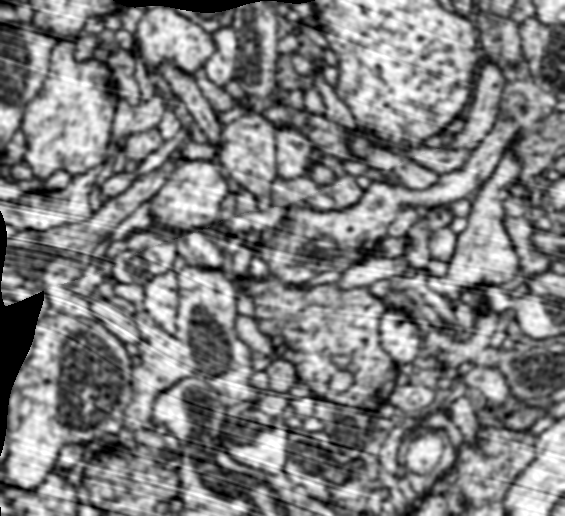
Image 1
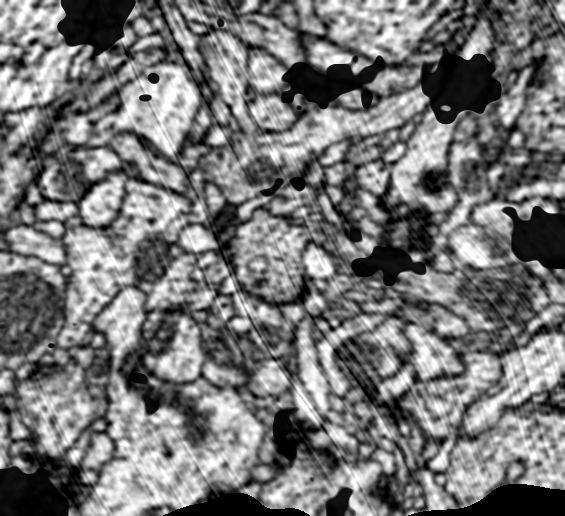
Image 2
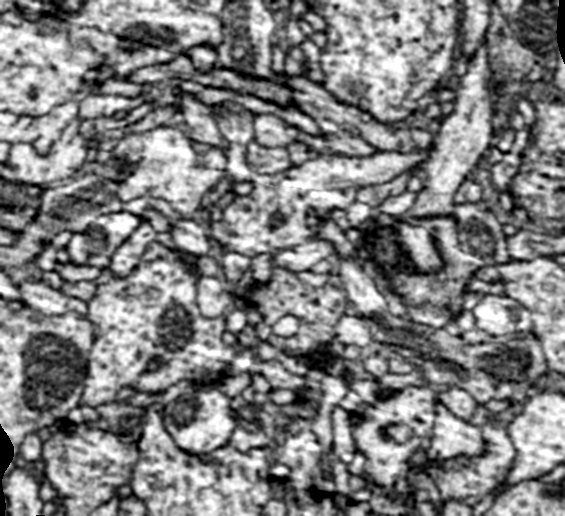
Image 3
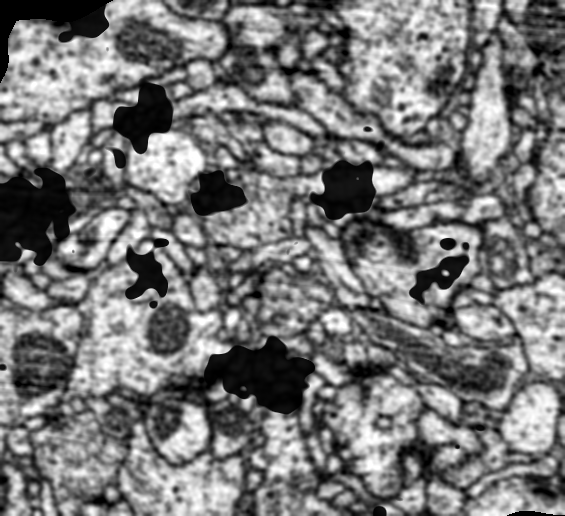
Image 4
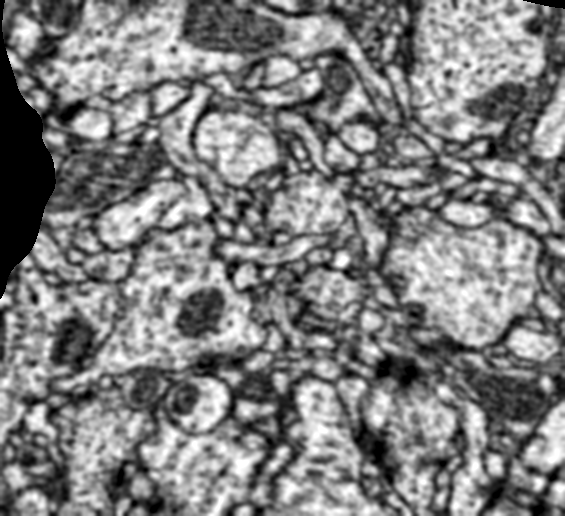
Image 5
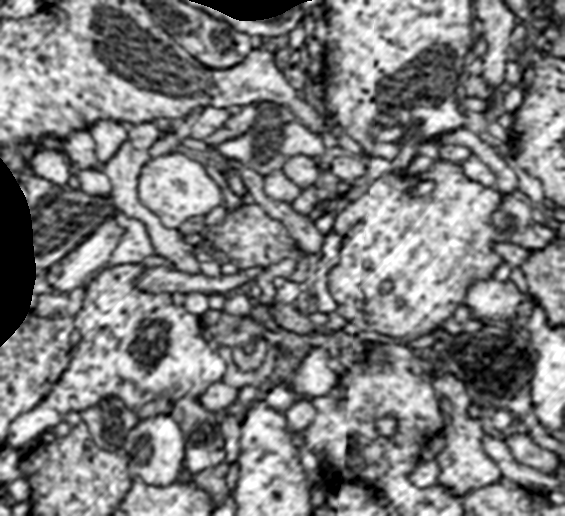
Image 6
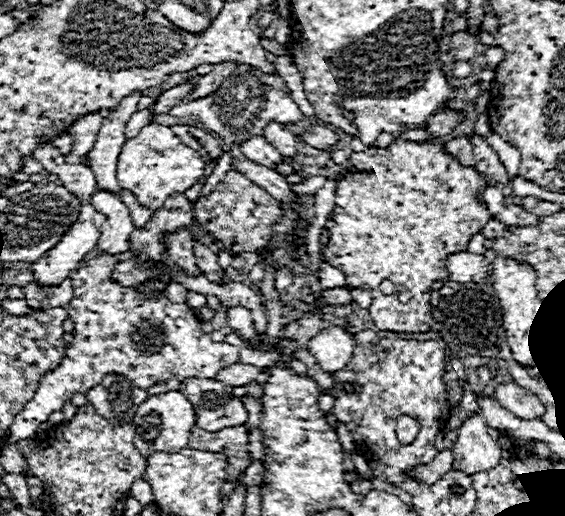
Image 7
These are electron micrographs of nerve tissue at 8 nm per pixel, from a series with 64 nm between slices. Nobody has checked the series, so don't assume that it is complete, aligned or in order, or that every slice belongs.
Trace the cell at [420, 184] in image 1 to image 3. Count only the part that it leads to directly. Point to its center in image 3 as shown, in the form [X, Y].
[352, 146]

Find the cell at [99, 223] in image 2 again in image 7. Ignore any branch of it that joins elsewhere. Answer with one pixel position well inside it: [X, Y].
[117, 228]

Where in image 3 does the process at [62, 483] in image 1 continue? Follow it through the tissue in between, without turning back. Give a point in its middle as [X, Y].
[25, 508]

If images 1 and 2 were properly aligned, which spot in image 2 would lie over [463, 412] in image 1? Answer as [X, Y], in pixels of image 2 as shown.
[408, 328]

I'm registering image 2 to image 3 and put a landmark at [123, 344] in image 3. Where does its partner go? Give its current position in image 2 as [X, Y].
[95, 284]

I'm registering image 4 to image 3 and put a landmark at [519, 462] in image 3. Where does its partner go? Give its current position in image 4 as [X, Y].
[506, 455]

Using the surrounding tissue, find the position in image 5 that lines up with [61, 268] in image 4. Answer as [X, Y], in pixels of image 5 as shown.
[102, 237]

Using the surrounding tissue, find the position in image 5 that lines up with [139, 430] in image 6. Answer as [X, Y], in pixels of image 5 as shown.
[176, 388]

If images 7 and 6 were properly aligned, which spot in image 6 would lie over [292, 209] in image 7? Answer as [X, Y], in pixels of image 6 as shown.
[301, 239]

